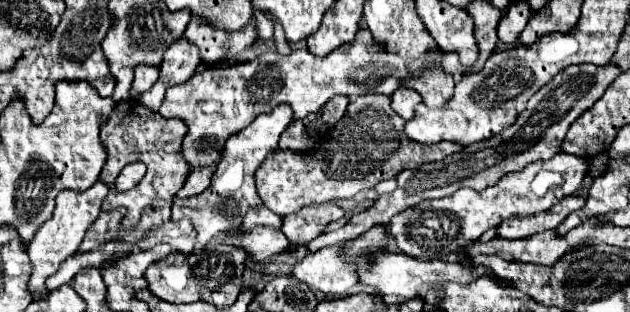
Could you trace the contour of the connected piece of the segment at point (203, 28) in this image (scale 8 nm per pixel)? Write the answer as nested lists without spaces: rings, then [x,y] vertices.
[[[191,16],[191,22],[185,30],[185,38],[197,44],[201,58],[219,58],[219,48],[229,42],[229,32],[215,28],[203,16]]]

